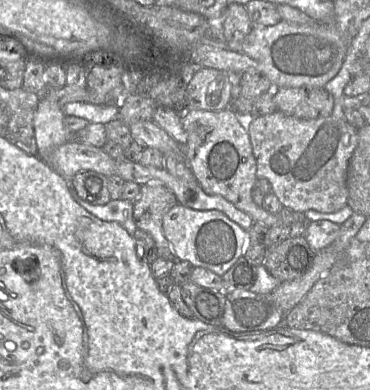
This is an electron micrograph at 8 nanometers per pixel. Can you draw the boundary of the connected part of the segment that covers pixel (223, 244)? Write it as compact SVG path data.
M179 203L164 215L162 228L175 261L188 261L193 267L206 268L221 277L242 257L248 241L248 231L223 212L195 210Z

